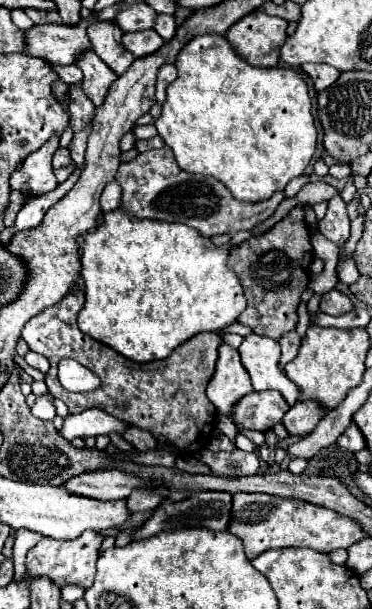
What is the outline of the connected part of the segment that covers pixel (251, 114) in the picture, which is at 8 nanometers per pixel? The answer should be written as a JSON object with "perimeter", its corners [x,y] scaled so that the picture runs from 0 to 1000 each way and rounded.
{"perimeter":[[[543,56],[527,59],[522,66],[511,66],[473,95],[473,112],[478,112],[478,128],[452,141],[446,154],[446,167],[435,171],[435,187],[430,194],[414,200],[414,207],[425,210],[425,220],[435,223],[435,230],[446,233],[446,240],[462,243],[468,259],[478,266],[478,273],[511,286],[554,286],[554,289],[575,289],[586,292],[634,328],[645,332],[710,332],[715,325],[726,325],[737,315],[763,312],[769,302],[785,292],[801,292],[823,282],[823,276],[839,266],[839,256],[849,250],[849,230],[855,230],[855,213],[839,194],[839,167],[828,158],[828,141],[812,131],[812,125],[801,118],[790,118],[785,112],[683,112],[667,102],[651,102],[651,95],[624,82],[624,76],[613,72],[613,66],[602,59],[586,56]]]}

